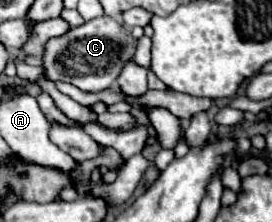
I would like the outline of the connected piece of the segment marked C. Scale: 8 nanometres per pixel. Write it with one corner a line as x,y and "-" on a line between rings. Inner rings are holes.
100,16
84,22
62,34
60,38
50,38
48,46
42,54
42,76
50,82
68,82
84,92
102,92
112,82
116,82
116,74
120,74
120,66
134,58
136,54
136,38
110,16

